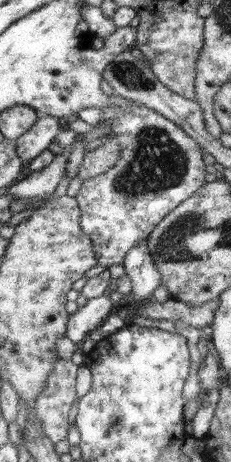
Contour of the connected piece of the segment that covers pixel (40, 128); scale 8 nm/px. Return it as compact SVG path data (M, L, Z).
M38 115L35 125L16 139L18 157L22 161L32 161L42 152L55 148L55 137L60 132L60 123L57 117Z

